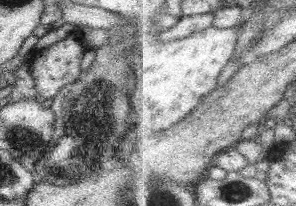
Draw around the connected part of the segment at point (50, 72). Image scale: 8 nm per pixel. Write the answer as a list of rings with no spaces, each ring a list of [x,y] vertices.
[[[76,28],[64,39],[40,50],[37,57],[30,58],[30,72],[40,100],[53,99],[63,86],[77,81],[79,74],[82,72],[81,61],[83,55],[88,49],[82,39],[83,29]]]

